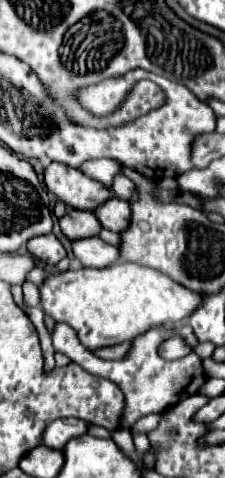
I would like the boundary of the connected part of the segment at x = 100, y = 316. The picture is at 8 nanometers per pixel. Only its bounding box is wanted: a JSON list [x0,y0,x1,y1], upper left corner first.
[41,262,199,350]

